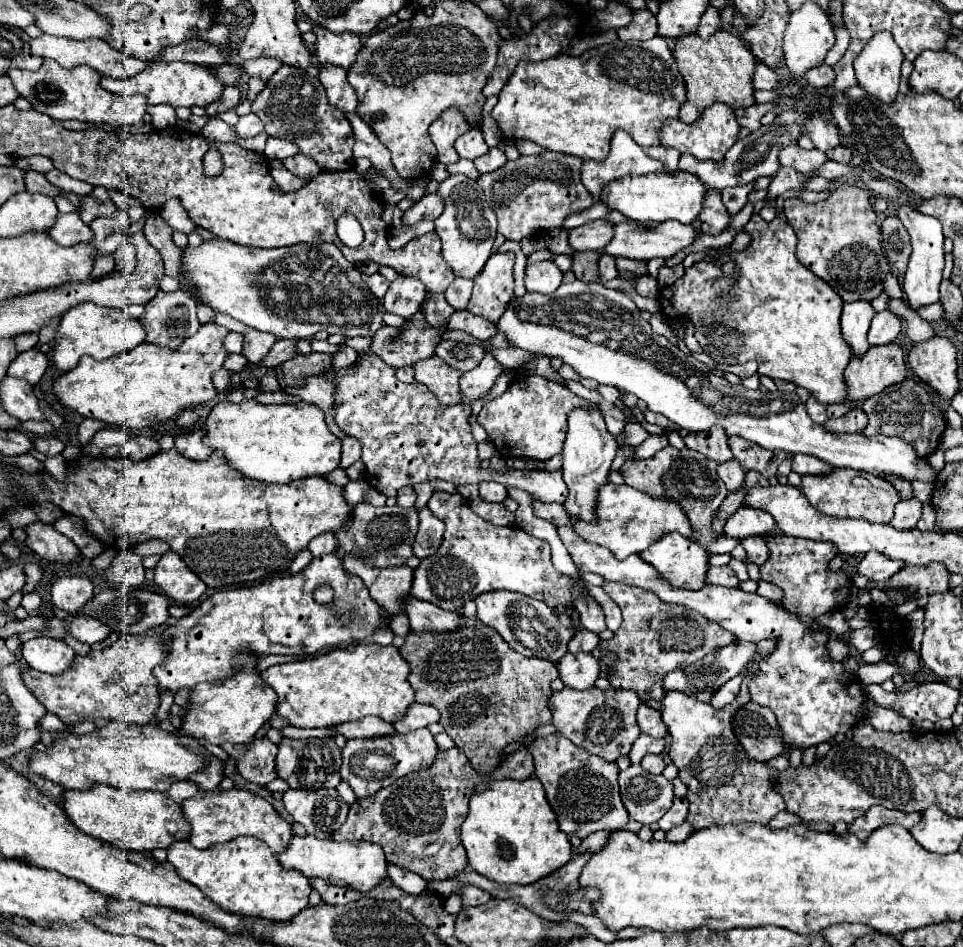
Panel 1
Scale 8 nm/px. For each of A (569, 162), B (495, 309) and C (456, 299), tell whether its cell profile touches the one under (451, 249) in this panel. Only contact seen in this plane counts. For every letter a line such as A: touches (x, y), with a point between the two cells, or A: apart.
A: touches (488, 204)
B: touches (483, 267)
C: touches (464, 277)

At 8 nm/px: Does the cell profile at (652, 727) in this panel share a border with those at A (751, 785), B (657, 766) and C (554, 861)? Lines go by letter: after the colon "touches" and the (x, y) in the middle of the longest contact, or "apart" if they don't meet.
A: touches (664, 723)
B: apart
C: apart

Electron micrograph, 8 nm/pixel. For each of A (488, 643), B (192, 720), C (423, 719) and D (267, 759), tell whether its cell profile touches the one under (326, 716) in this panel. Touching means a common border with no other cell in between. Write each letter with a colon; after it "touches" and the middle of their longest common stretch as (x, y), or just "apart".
A: touches (409, 674)
B: touches (273, 689)
C: touches (405, 714)
D: apart

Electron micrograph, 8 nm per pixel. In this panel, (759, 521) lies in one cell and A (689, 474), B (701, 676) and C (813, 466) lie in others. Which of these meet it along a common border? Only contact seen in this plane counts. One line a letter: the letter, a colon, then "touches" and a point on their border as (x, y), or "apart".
A: touches (732, 537)
B: apart
C: apart

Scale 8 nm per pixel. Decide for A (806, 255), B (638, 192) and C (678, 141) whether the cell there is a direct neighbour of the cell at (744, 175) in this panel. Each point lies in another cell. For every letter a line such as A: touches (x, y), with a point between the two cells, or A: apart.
A: apart
B: touches (694, 176)
C: touches (710, 160)

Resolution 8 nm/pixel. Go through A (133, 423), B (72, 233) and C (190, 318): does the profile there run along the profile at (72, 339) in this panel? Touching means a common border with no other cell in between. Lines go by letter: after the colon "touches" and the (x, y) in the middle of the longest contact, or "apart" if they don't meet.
A: touches (102, 359)
B: apart
C: touches (144, 328)

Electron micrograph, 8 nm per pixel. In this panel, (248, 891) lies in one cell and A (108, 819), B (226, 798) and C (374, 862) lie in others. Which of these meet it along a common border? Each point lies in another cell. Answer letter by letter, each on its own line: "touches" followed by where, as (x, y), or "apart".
A: touches (178, 840)
B: touches (233, 840)
C: touches (292, 869)

